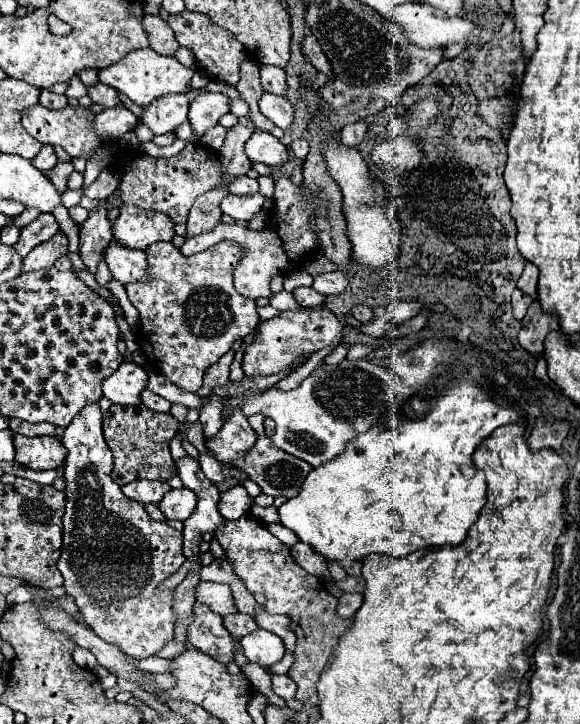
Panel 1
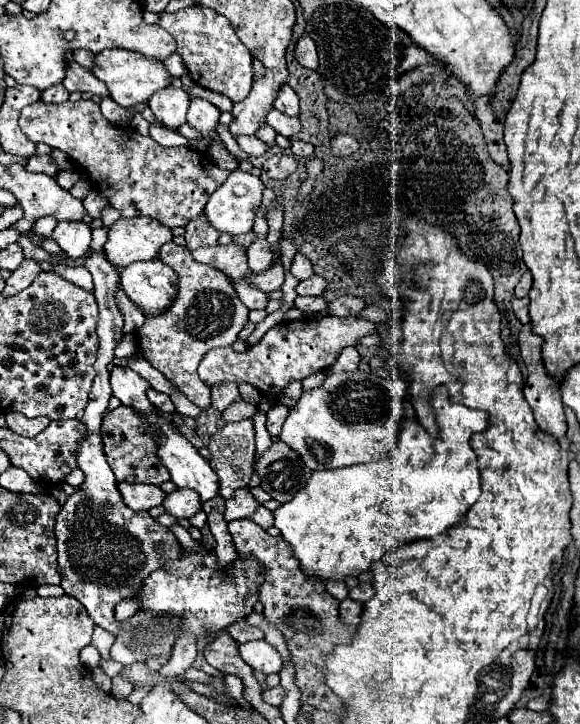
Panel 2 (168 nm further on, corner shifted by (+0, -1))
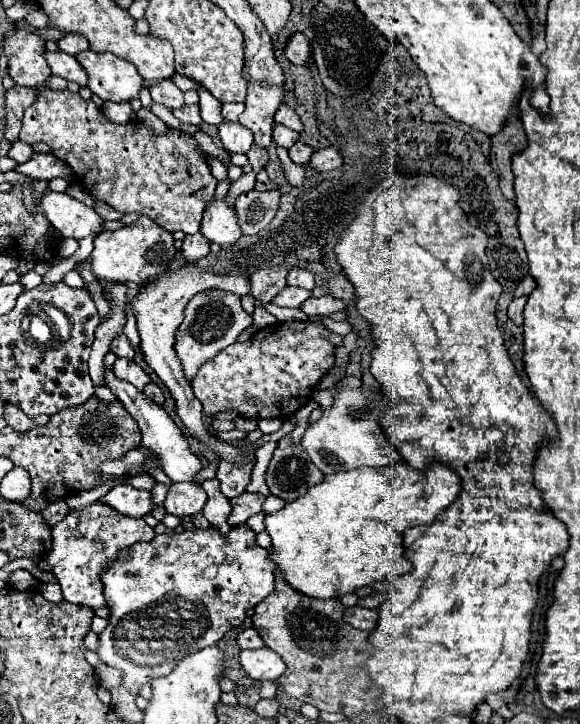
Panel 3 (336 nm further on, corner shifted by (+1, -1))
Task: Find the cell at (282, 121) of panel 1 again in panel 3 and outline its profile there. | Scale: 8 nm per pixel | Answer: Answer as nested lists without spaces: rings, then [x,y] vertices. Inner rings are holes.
[[[275,124],[273,126],[273,140],[275,140],[275,144],[279,144],[283,148],[291,148],[299,140],[299,134],[295,130],[289,130],[283,124]]]

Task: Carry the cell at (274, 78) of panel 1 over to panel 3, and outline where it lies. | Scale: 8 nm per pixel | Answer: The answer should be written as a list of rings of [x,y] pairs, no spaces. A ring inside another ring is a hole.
[[[281,104],[281,106],[279,106],[279,110],[275,112],[275,122],[277,122],[277,124],[285,124],[285,126],[289,126],[289,128],[295,130],[295,132],[301,132],[301,130],[303,130],[303,124],[299,122],[299,116],[297,116],[295,110],[291,110],[291,106],[287,106],[287,104]]]

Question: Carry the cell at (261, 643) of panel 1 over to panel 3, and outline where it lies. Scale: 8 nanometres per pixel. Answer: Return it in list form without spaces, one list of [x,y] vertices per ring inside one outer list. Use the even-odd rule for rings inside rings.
[[[269,648],[241,650],[239,662],[253,680],[277,680],[285,672],[285,662]]]

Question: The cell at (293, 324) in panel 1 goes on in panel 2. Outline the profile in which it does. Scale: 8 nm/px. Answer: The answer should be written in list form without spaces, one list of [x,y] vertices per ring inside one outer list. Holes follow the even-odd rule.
[[[324,316],[312,320],[304,318],[294,322],[280,322],[274,328],[270,328],[258,344],[250,346],[244,352],[236,352],[232,348],[210,350],[198,366],[198,376],[210,388],[222,382],[236,382],[236,384],[248,382],[254,388],[258,388],[264,398],[278,404],[278,398],[282,396],[284,388],[290,382],[304,380],[318,370],[326,370],[336,362],[342,348],[354,346],[362,336],[372,334],[374,330],[376,330],[374,322],[368,322],[364,318],[348,318],[348,316],[346,318]]]

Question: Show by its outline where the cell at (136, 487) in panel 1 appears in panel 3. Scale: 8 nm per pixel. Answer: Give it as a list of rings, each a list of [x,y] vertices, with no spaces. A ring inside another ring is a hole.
[[[123,484],[113,486],[101,500],[113,506],[117,512],[131,518],[143,518],[155,508],[149,490],[137,490],[133,486],[123,486]]]

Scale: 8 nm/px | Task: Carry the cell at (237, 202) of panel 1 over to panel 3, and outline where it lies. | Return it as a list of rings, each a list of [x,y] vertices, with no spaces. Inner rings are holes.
[[[213,198],[201,220],[201,234],[213,244],[235,244],[241,238],[235,206],[225,198]]]

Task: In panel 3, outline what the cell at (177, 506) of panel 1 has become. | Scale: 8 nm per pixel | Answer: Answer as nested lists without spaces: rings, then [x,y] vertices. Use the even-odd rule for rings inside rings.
[[[181,482],[181,484],[171,484],[163,506],[169,514],[193,516],[203,510],[205,502],[207,502],[207,496],[205,496],[201,484]]]

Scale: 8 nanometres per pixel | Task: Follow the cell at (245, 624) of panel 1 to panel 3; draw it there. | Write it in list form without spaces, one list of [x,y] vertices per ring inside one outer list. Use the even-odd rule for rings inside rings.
[[[245,628],[245,630],[237,636],[237,644],[239,644],[241,648],[263,648],[263,646],[265,646],[255,628]]]

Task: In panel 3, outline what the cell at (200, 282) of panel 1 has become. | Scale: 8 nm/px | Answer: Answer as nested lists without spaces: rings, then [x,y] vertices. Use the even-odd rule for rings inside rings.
[[[205,290],[199,292],[199,304],[187,304],[183,322],[175,334],[175,352],[181,360],[185,378],[191,382],[195,378],[199,366],[209,358],[217,356],[217,352],[237,340],[237,336],[253,322],[253,318],[241,308],[239,296],[223,290]]]

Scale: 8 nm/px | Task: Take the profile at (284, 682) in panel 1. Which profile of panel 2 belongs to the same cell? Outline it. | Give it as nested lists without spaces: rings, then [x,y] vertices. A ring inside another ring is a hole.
[[[282,686],[268,688],[268,690],[264,690],[264,692],[262,692],[262,700],[264,700],[266,704],[272,704],[272,706],[276,706],[276,708],[282,704],[284,696],[286,696],[286,692],[284,692],[284,688],[282,688]]]

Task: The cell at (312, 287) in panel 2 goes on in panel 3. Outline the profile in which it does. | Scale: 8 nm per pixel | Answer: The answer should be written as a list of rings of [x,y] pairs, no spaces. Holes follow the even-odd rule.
[[[287,286],[277,298],[273,298],[273,304],[277,304],[277,306],[289,306],[289,308],[299,308],[307,298],[311,298],[311,290]]]

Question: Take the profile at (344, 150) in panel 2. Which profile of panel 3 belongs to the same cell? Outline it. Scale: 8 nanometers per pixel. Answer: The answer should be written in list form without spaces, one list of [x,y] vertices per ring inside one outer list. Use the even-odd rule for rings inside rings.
[[[327,146],[323,150],[313,152],[311,156],[311,166],[315,166],[315,170],[319,172],[327,172],[327,170],[335,170],[343,164],[343,154],[339,148],[335,146]]]

